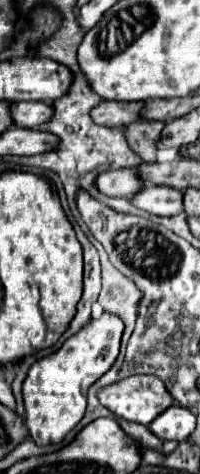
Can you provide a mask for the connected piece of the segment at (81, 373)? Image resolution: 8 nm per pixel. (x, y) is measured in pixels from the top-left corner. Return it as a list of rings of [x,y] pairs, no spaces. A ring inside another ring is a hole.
[[[113,314],[91,320],[83,330],[69,338],[57,352],[35,362],[23,382],[25,426],[37,446],[59,444],[83,418],[87,408],[87,390],[115,362],[119,354],[123,322]]]

